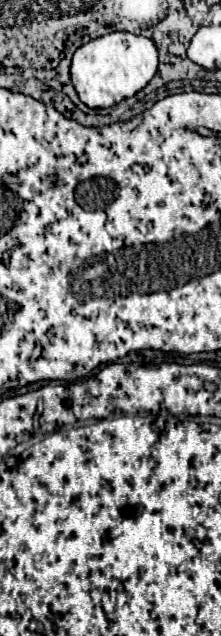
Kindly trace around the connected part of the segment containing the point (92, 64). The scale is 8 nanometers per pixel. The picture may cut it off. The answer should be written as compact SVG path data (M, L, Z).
M110 33L82 45L72 57L72 85L84 105L106 109L128 97L134 97L158 71L158 51L146 37L132 33Z

